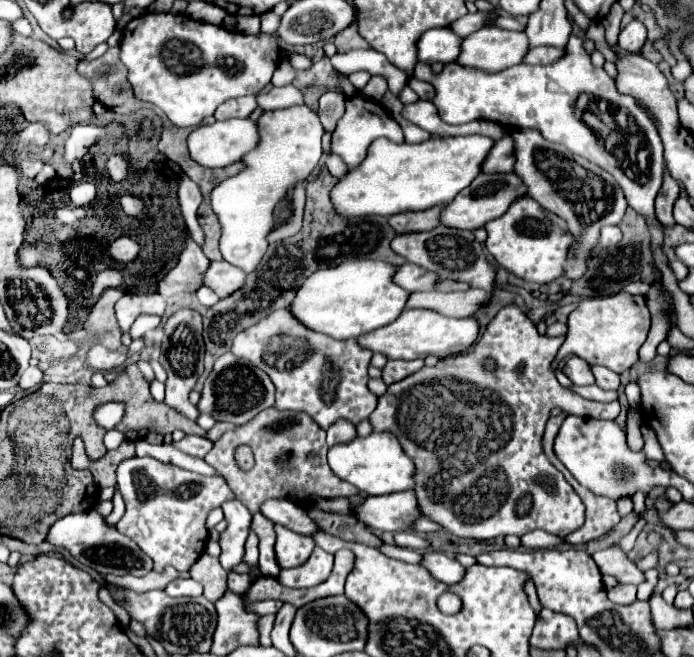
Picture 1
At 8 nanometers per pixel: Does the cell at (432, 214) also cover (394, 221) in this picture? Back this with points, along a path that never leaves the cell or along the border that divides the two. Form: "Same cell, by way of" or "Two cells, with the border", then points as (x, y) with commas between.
Same cell, by way of (413, 218)

